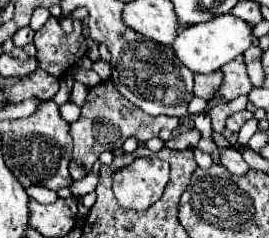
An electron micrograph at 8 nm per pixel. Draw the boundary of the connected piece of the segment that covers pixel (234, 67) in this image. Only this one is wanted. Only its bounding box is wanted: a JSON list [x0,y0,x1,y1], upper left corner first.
[219,57,251,101]

